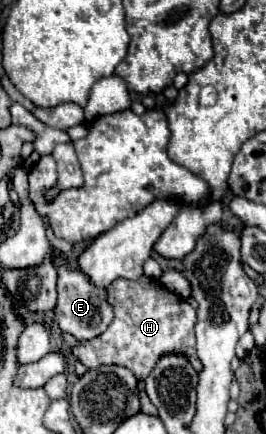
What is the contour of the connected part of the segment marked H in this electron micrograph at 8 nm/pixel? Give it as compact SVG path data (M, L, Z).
M141 277L135 281L117 279L107 287L109 303L113 303L115 319L107 327L105 333L97 335L97 339L81 341L71 349L73 357L81 361L87 369L99 369L101 365L121 365L131 369L137 375L137 381L143 381L159 357L167 353L187 355L193 369L201 371L201 361L195 351L195 307L189 305L183 297L171 293L161 287L157 279Z

